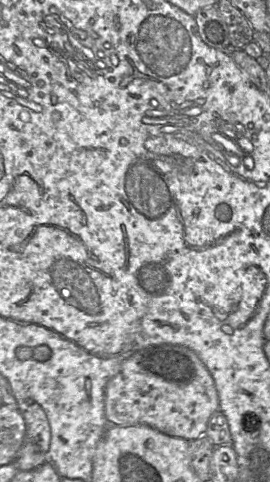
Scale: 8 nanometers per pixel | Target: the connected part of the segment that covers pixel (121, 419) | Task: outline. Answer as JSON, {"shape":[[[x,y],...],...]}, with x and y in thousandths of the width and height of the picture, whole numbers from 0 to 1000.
{"shape":[[[578,716],[478,737],[389,805],[389,865],[404,882],[530,880],[696,915],[759,902],[778,865],[811,851],[789,784],[737,741],[663,716]]]}

